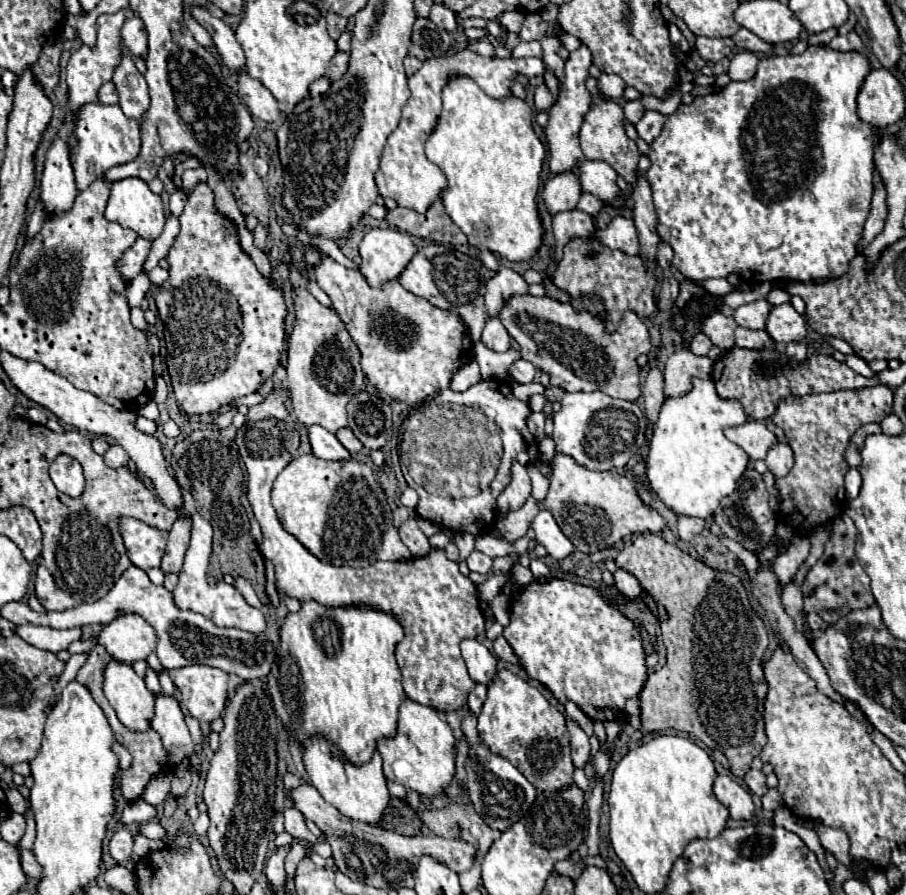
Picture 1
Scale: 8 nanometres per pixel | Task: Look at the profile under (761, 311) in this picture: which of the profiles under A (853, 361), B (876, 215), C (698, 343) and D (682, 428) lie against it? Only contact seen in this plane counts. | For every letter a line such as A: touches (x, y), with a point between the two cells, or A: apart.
A: apart
B: apart
C: apart
D: apart

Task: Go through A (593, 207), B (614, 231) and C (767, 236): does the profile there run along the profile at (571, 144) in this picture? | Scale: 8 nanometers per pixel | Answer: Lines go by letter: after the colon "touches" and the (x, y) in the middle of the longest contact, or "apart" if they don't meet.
A: apart
B: apart
C: apart

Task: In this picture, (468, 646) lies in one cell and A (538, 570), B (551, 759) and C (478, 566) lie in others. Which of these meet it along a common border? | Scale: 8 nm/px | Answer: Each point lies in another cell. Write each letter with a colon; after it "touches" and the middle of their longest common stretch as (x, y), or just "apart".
A: apart
B: touches (492, 678)
C: apart

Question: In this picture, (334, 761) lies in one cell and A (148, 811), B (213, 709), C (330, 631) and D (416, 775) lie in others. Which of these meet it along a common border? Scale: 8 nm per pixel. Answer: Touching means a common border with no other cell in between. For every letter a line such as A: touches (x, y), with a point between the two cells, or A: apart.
A: apart
B: apart
C: touches (340, 750)
D: touches (382, 764)

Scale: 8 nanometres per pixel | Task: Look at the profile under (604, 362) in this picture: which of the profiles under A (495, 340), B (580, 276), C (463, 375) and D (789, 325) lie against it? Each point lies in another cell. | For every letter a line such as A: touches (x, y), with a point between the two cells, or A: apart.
A: touches (494, 350)
B: touches (620, 319)
C: touches (479, 368)
D: apart

